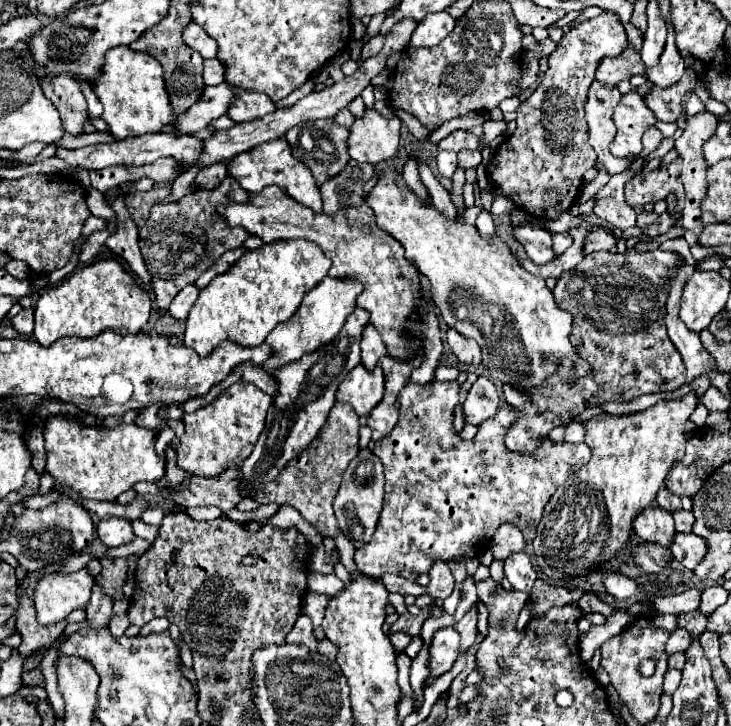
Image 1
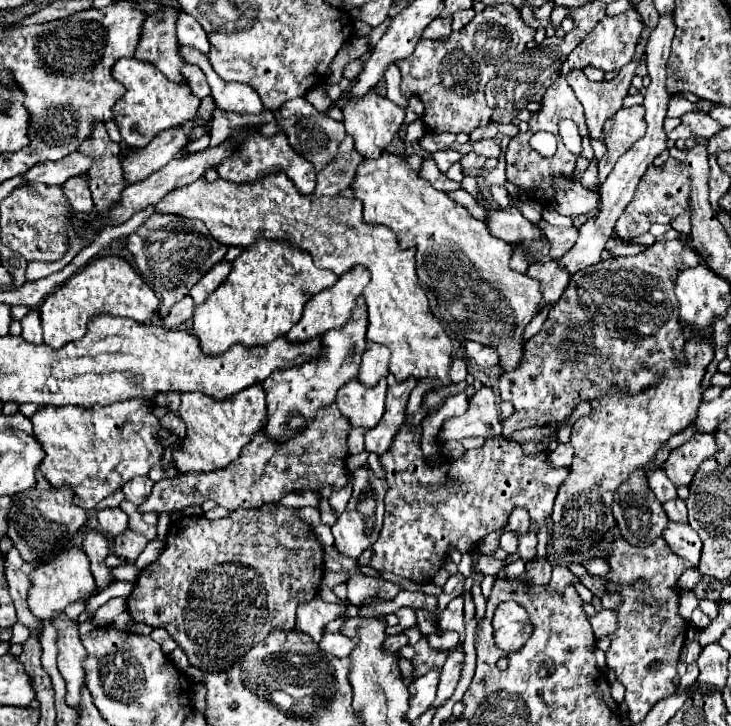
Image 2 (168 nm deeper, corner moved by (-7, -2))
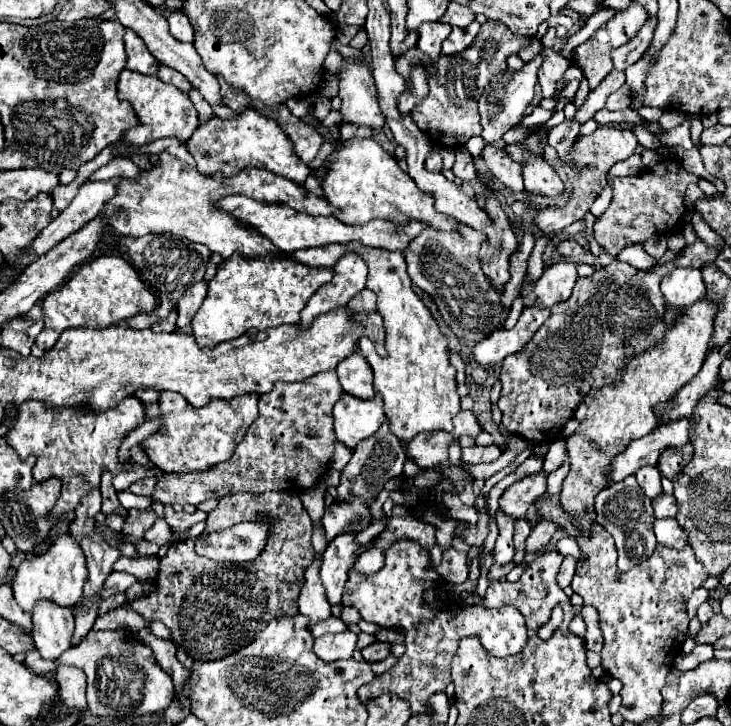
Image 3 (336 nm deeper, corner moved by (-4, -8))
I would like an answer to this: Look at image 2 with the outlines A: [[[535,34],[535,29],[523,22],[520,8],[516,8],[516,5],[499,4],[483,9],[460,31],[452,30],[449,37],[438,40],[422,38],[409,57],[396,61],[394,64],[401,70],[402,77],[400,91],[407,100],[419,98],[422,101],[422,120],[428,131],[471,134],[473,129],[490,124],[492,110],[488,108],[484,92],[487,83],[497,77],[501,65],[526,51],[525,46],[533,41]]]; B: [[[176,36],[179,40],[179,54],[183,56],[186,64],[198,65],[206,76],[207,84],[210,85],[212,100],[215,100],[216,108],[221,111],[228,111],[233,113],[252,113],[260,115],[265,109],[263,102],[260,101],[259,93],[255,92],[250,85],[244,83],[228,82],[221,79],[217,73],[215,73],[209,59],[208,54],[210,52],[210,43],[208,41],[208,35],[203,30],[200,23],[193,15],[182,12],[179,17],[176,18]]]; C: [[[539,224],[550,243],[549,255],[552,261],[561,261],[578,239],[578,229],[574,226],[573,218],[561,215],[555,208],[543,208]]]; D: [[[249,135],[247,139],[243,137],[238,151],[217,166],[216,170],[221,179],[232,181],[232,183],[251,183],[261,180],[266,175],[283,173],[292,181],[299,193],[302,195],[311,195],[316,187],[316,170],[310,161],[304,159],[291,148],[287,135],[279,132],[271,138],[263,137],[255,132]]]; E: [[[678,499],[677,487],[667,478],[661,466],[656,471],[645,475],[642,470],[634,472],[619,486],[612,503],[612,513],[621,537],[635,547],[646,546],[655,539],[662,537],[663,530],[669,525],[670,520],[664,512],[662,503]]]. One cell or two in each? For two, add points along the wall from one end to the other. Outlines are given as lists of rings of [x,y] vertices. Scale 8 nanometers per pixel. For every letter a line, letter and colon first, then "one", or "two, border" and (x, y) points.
A: one
B: two, border (180, 46), (189, 46), (207, 56)
C: two, border (542, 220), (544, 219), (556, 226), (573, 226)
D: one
E: two, border (646, 475), (646, 481), (650, 490), (661, 503)

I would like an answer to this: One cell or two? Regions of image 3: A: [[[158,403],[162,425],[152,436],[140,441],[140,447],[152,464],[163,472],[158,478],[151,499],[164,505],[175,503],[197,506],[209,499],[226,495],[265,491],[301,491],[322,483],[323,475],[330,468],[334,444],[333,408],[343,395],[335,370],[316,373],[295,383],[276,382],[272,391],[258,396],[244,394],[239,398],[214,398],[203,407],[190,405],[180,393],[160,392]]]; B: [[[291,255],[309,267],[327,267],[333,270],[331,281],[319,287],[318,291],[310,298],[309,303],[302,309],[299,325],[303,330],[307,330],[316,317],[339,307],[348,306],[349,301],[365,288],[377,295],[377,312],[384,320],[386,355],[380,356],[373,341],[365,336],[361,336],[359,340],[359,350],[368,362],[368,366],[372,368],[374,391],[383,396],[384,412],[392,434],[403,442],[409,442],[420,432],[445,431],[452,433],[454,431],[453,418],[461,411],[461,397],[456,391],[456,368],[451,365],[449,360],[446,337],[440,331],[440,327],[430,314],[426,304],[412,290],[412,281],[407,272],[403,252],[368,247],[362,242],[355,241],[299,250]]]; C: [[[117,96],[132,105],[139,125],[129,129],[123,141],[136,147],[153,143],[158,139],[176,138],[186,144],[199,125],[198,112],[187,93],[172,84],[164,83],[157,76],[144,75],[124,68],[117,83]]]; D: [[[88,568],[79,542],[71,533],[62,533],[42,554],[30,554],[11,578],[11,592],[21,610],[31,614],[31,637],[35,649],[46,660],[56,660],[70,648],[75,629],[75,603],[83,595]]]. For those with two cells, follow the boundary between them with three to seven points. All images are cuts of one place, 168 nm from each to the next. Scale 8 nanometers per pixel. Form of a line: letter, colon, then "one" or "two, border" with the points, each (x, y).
A: two, border (259, 396), (255, 421), (235, 445), (230, 458), (205, 470), (163, 473)
B: two, border (333, 269), (334, 263), (346, 251), (353, 250), (361, 256), (367, 266), (367, 287)
C: one
D: two, border (74, 609), (58, 605), (44, 598), (31, 609), (31, 613)

